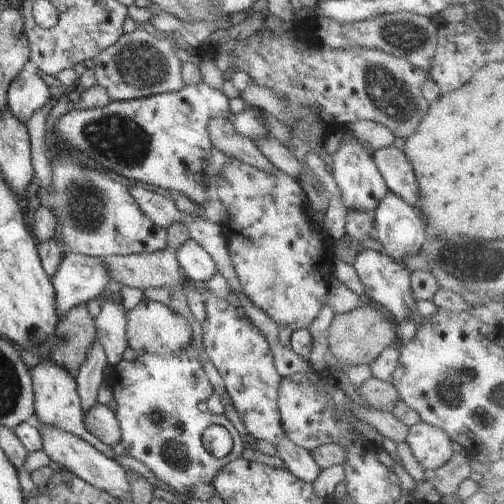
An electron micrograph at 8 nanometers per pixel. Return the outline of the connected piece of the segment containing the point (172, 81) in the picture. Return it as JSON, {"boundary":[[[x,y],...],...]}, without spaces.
{"boundary":[[[144,30],[125,33],[112,47],[94,58],[91,70],[97,84],[110,101],[142,99],[181,90],[185,83],[181,76],[181,61],[173,50],[173,43],[176,42],[150,35]]]}

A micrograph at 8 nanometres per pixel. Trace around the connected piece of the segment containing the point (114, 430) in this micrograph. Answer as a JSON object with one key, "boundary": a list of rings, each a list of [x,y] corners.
{"boundary":[[[98,403],[92,411],[84,414],[84,427],[92,436],[110,447],[121,442],[118,420],[108,406]]]}

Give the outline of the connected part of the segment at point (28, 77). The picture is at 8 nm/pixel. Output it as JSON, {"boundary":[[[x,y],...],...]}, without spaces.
{"boundary":[[[22,70],[7,91],[7,110],[24,125],[33,114],[52,102],[48,86],[36,74]]]}

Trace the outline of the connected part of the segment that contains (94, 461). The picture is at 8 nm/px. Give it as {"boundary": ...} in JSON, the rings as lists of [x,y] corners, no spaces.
{"boundary":[[[33,416],[30,424],[37,428],[43,439],[43,449],[48,458],[62,466],[64,469],[71,471],[77,478],[84,480],[87,484],[94,486],[94,489],[102,490],[112,499],[118,501],[130,500],[130,482],[128,481],[125,470],[114,460],[109,459],[88,442],[79,438],[77,435],[63,432],[57,427],[46,427]]]}

